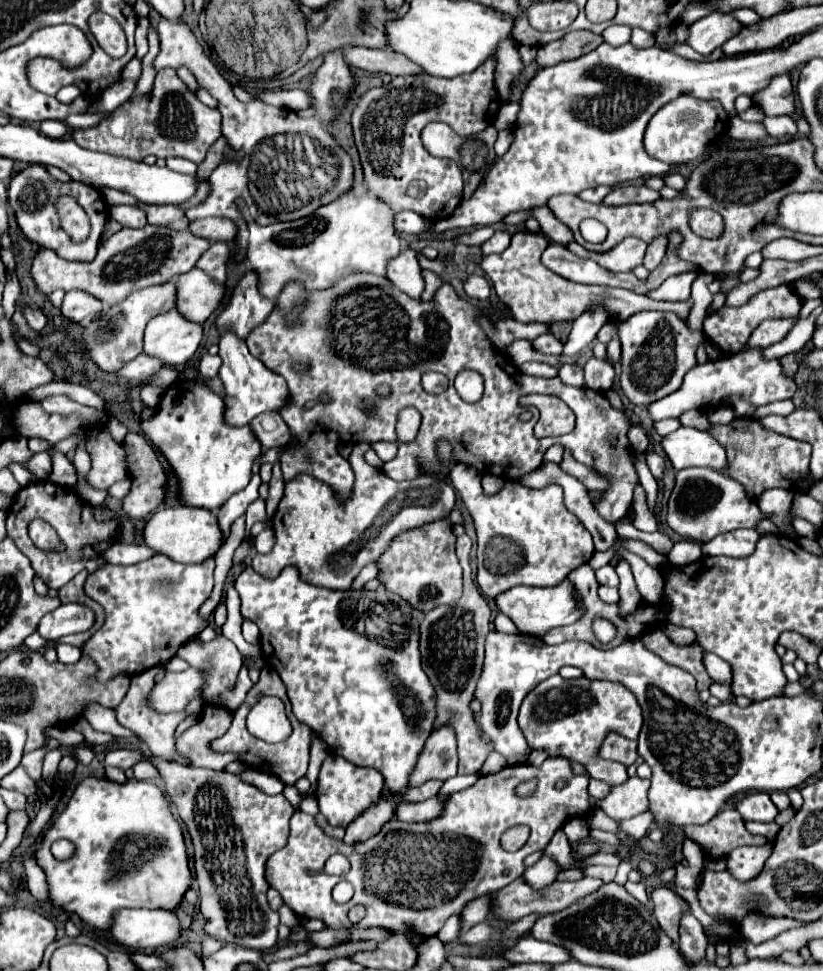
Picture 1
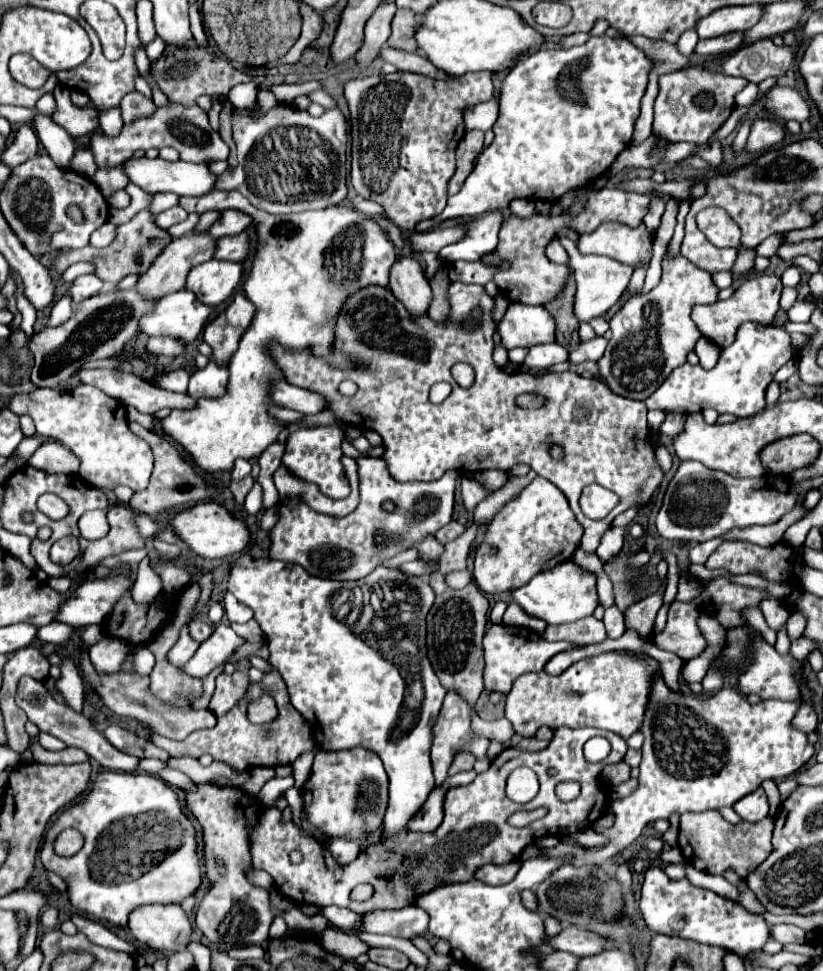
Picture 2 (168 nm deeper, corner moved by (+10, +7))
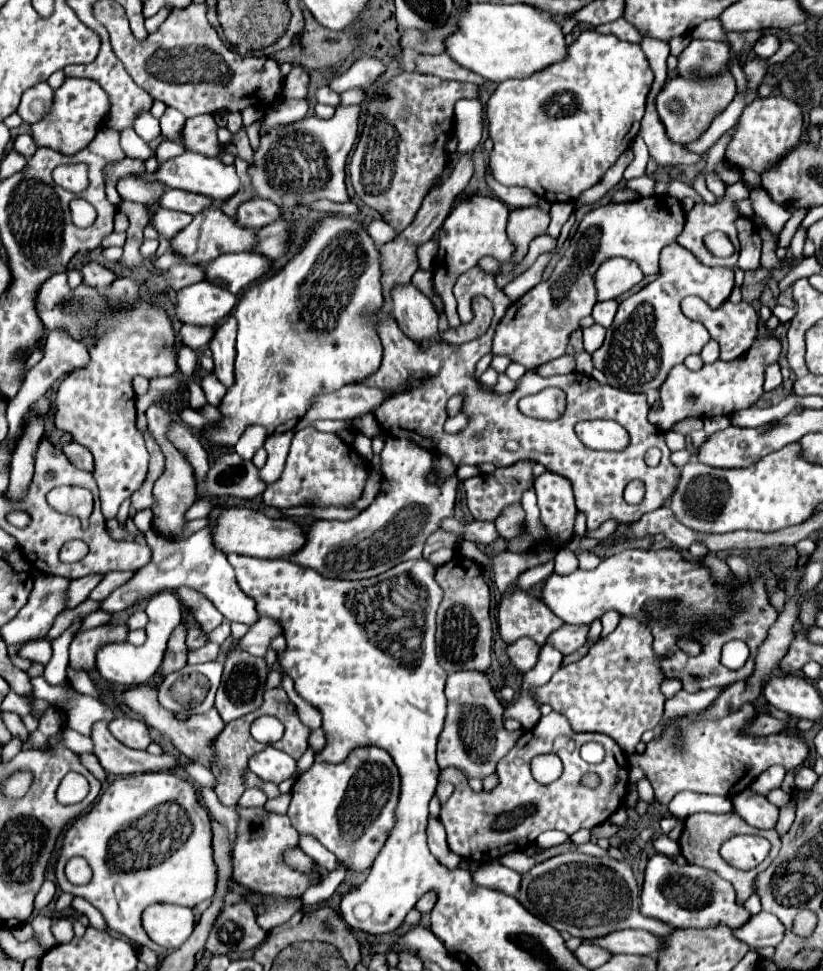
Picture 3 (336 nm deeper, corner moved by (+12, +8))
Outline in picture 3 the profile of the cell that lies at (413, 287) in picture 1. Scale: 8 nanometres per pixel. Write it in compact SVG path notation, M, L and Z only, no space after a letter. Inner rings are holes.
M397 284L391 290L393 298L393 318L399 328L413 340L437 340L437 312L429 296L421 294L413 284Z

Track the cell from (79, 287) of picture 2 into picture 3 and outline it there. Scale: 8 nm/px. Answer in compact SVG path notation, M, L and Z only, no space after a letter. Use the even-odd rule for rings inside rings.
M95 262L83 266L81 270L83 274L83 284L85 286L91 286L91 288L105 288L105 284L111 284L115 280L115 274Z

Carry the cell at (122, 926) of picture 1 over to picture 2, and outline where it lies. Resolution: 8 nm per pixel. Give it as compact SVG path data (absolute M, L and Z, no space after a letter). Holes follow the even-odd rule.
M143 905L129 915L131 933L157 951L185 951L191 943L191 923L181 905Z

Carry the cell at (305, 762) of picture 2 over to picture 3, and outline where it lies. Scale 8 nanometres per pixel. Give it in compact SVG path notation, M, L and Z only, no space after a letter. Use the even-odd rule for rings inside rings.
M321 728L315 730L315 732L311 732L311 736L309 736L309 748L313 748L315 754L325 748L325 734L323 734Z

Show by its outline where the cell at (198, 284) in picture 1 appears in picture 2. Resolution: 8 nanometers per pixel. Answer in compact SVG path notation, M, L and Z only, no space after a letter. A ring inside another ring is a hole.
M211 259L191 269L187 277L187 289L197 295L203 303L215 307L229 299L239 287L243 277L243 263Z

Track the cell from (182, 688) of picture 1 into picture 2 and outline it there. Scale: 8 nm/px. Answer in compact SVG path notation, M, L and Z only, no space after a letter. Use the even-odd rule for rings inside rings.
M219 623L213 631L213 635L201 643L199 651L195 653L195 657L183 667L185 673L189 673L191 677L203 679L207 677L215 667L227 663L231 659L231 655L245 643L243 637L239 637L227 623Z

